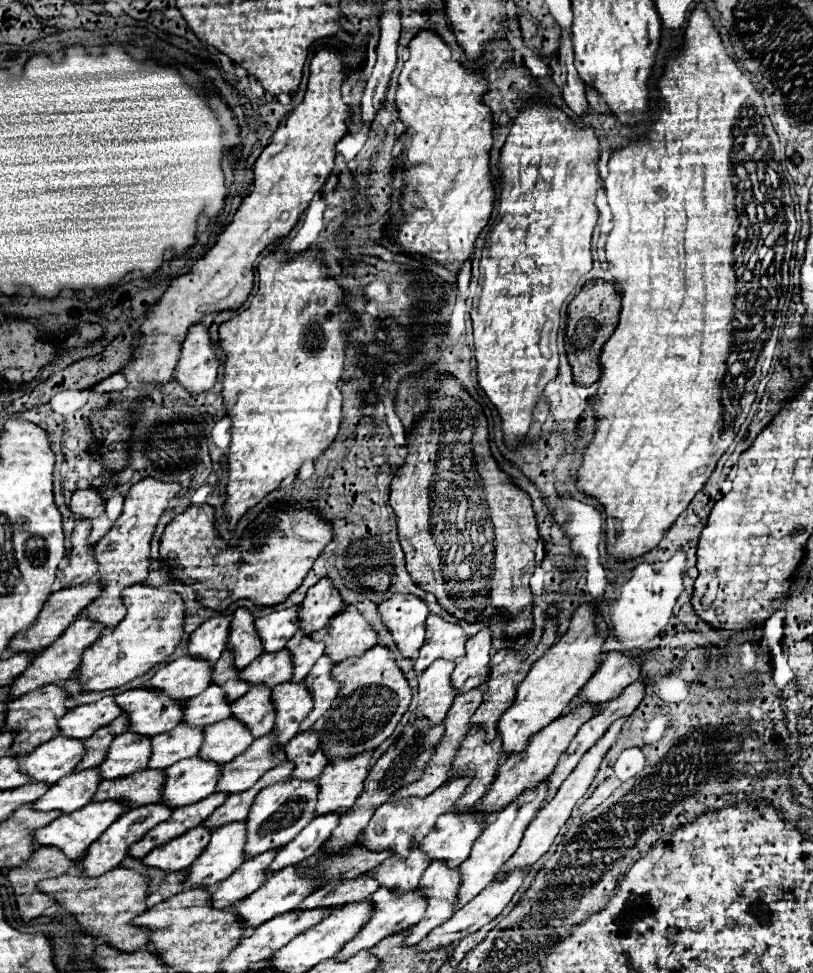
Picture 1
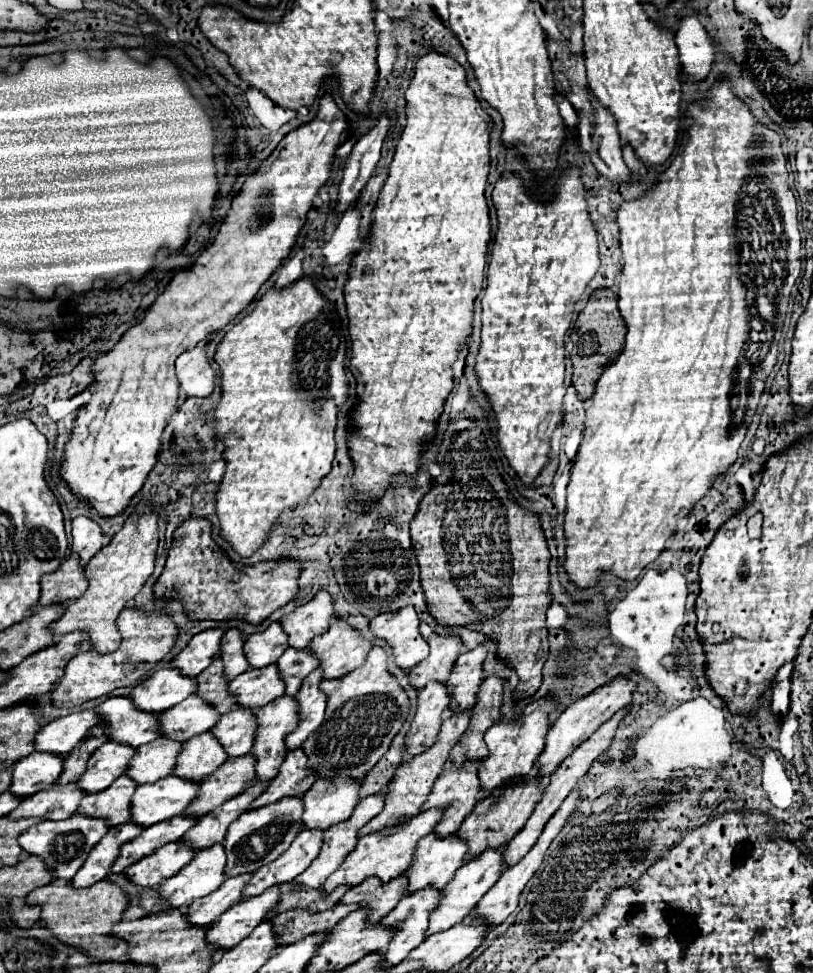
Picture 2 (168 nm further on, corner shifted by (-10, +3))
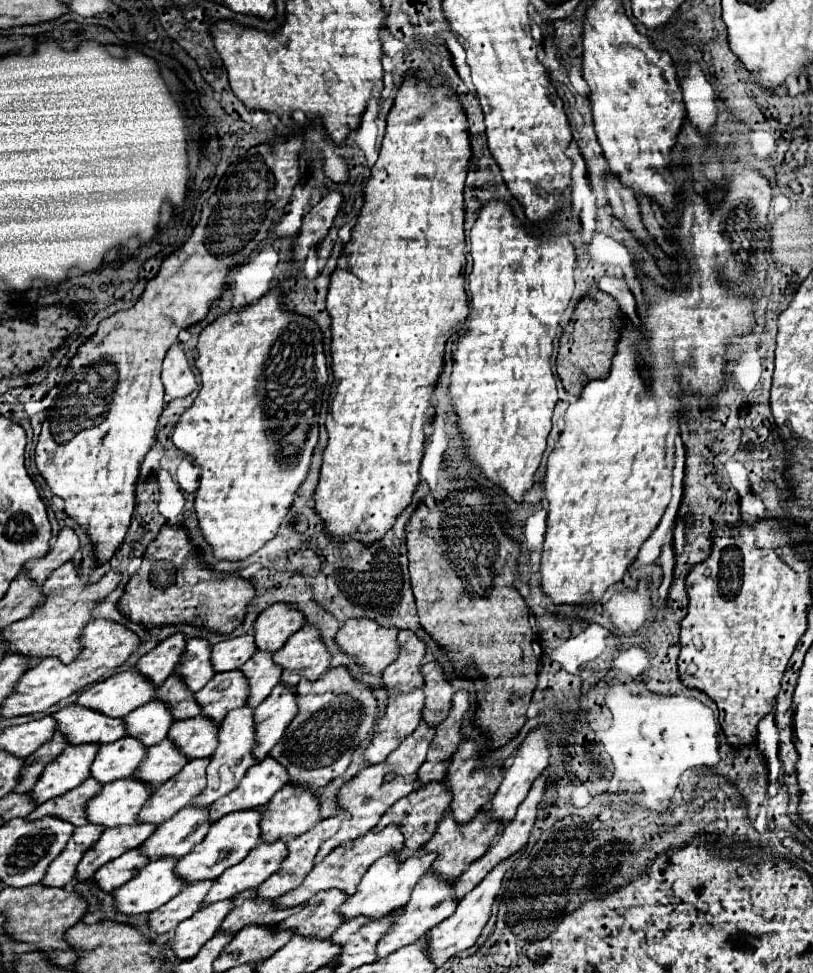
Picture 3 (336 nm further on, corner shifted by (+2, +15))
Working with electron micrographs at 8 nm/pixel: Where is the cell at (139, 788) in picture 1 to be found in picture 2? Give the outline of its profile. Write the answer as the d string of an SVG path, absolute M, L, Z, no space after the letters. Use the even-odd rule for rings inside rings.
M121 775L117 781L113 781L101 793L85 795L75 813L105 819L109 827L123 825L131 817L129 815L129 799L135 793L135 787L137 787L135 781L131 781L127 775Z

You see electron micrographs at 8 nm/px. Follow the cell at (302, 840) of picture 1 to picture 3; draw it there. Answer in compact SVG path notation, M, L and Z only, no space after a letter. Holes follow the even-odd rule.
M283 839L273 843L261 841L239 865L233 865L231 869L227 869L227 873L223 873L223 877L215 881L205 903L231 899L233 895L249 887L261 885L271 873L279 869L285 857L287 857L287 843Z

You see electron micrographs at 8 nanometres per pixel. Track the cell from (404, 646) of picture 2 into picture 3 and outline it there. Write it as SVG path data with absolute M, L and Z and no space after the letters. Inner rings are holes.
M357 617L343 623L335 641L347 655L355 655L369 673L381 673L401 653L397 633L397 627L383 627L369 617Z

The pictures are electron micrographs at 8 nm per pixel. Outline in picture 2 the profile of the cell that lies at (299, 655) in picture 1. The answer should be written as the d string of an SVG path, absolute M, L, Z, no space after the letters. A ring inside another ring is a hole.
M287 649L279 661L279 673L283 673L283 683L287 685L285 695L293 697L299 691L299 685L303 681L303 677L307 677L307 673L311 673L311 669L317 669L319 661L309 653L309 651L297 651L297 649Z

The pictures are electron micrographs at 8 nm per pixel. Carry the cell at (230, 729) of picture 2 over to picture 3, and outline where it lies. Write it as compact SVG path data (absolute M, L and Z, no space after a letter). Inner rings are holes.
M199 715L187 721L177 721L171 727L169 737L187 753L187 759L211 757L219 743L219 725L211 721L211 717Z

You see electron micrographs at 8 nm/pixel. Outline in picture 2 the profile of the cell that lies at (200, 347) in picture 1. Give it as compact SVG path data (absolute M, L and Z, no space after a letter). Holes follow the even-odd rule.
M205 341L177 359L177 379L183 397L209 397L215 387L215 371L205 357Z

